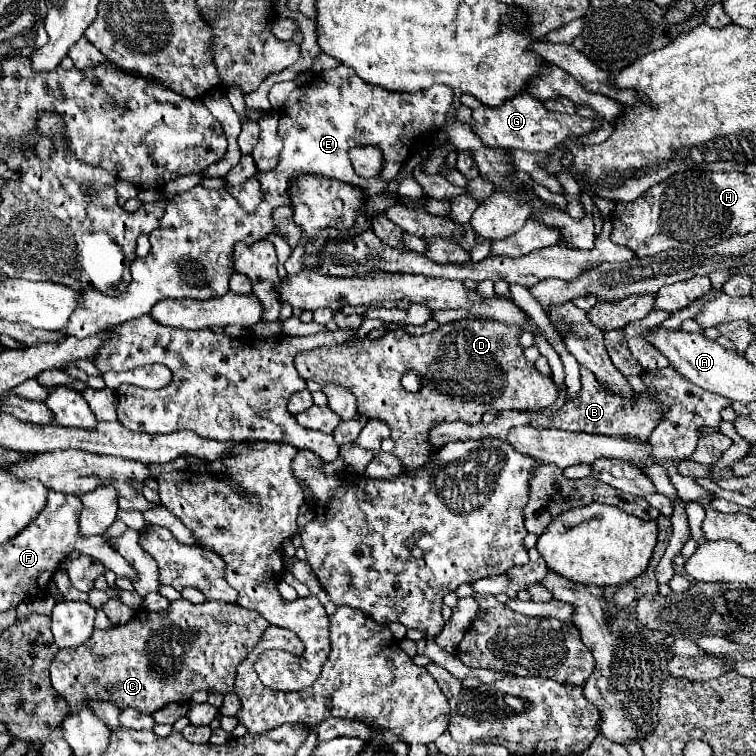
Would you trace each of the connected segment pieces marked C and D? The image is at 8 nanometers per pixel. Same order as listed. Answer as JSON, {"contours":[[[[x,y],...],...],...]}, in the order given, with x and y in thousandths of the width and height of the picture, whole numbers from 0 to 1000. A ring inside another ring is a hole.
{"contours":[[[[245,792],[226,795],[221,808],[181,808],[181,813],[165,824],[139,835],[123,835],[120,845],[102,858],[81,858],[67,877],[67,903],[73,914],[86,925],[91,943],[120,938],[120,927],[142,927],[155,938],[181,938],[192,946],[200,946],[218,935],[221,930],[247,930],[253,919],[263,911],[303,917],[308,914],[308,898],[313,880],[337,858],[337,851],[348,843],[353,832],[353,819],[340,808],[327,808],[311,798],[295,795],[271,795],[255,800]]],[[[610,422],[583,430],[578,438],[565,440],[560,446],[544,446],[541,440],[522,435],[512,438],[499,448],[480,448],[470,456],[443,456],[425,459],[390,472],[390,485],[403,504],[417,504],[422,509],[446,507],[464,517],[472,525],[472,544],[485,549],[485,554],[501,554],[517,567],[517,581],[522,586],[517,602],[522,602],[533,612],[533,623],[544,626],[560,618],[570,602],[575,602],[583,591],[570,591],[565,586],[565,575],[570,565],[581,560],[612,557],[620,562],[636,560],[639,546],[655,544],[708,544],[718,538],[729,538],[737,530],[737,515],[729,499],[716,496],[708,483],[697,480],[692,472],[692,462],[687,459],[689,438],[679,430],[665,430],[647,422]],[[538,491],[552,491],[560,512],[552,520],[538,520],[530,509],[530,499]]]]}

